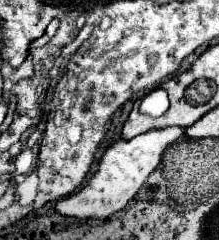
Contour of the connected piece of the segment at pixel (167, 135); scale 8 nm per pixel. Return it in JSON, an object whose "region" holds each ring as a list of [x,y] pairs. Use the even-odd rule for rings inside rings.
{"region":[[[164,127],[158,131],[146,131],[144,135],[138,135],[130,141],[124,141],[124,139],[116,141],[112,147],[108,147],[104,151],[104,155],[98,163],[98,169],[88,179],[86,187],[68,197],[58,199],[56,211],[66,217],[76,217],[76,219],[88,219],[88,217],[106,219],[106,217],[114,215],[116,211],[120,211],[128,205],[128,201],[144,185],[148,175],[160,165],[162,153],[166,151],[166,147],[184,135],[186,135],[186,127]]]}

